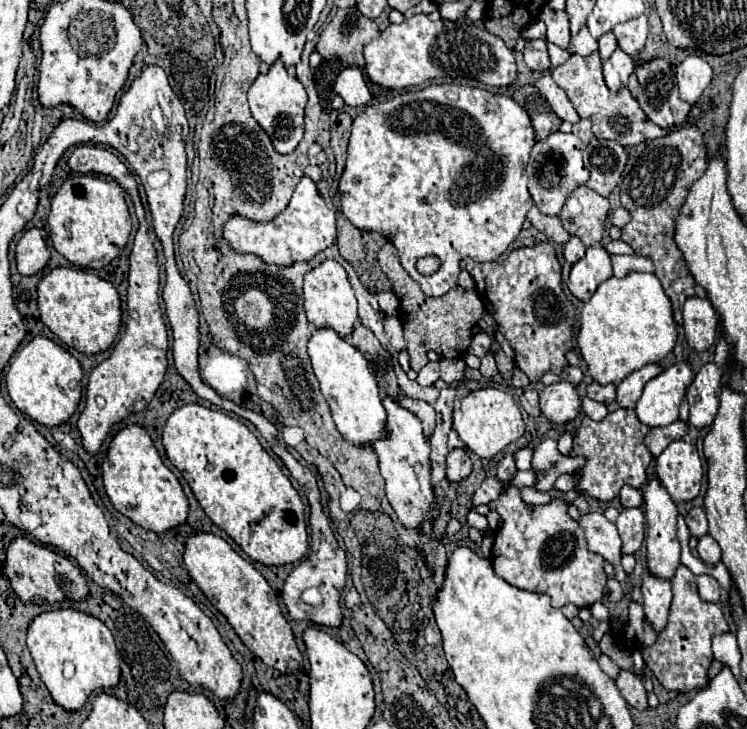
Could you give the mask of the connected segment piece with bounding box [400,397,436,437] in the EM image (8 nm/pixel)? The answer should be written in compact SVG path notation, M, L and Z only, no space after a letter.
M402 397L402 399L400 399L400 405L402 405L404 409L408 409L410 413L414 413L414 415L422 421L422 425L424 425L424 435L430 437L432 431L434 431L434 419L436 419L434 409L432 409L426 401L410 399L410 397Z

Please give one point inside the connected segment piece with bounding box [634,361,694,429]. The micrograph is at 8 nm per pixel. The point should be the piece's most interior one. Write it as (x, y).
(658, 406)

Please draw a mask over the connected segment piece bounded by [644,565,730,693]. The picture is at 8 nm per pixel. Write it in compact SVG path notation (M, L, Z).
M680 565L674 579L672 579L672 607L670 607L670 617L666 629L660 633L656 643L644 651L644 663L650 667L654 677L668 689L668 691L692 691L692 689L702 689L708 685L708 667L712 663L712 649L710 641L714 635L726 633L728 621L720 609L720 605L706 603L700 599L694 573Z

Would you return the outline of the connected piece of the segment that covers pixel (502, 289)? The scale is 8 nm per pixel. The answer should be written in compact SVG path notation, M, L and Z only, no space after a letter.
M544 241L514 249L504 261L478 263L466 257L460 267L472 275L484 307L496 319L500 333L514 351L518 369L532 383L538 383L548 371L560 375L568 365L564 355L572 349L576 309L562 291L560 263L552 243Z

